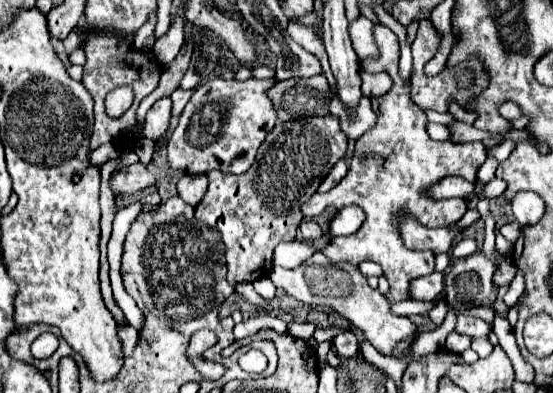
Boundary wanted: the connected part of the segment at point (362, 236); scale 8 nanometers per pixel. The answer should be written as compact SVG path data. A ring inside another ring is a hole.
M382 23L374 25L374 39L380 55L376 59L360 61L360 71L366 73L388 73L394 81L392 89L380 97L372 97L372 109L378 115L376 127L364 133L356 141L354 159L346 177L332 191L316 192L301 206L304 217L313 218L322 213L327 206L340 210L349 204L360 205L366 213L366 221L358 233L332 239L324 247L324 255L332 263L358 263L364 259L376 261L382 267L383 275L389 282L389 290L385 294L387 301L406 299L408 281L420 275L430 275L434 271L434 253L430 251L410 251L406 249L400 231L392 219L392 215L414 215L416 221L424 227L446 227L458 221L466 213L464 199L442 199L432 201L422 195L422 191L434 181L460 175L468 181L476 181L476 171L484 163L486 147L478 141L474 143L450 143L450 141L434 141L426 133L426 115L416 103L410 99L410 87L406 87L398 75L398 37ZM368 155L368 159L364 159Z

